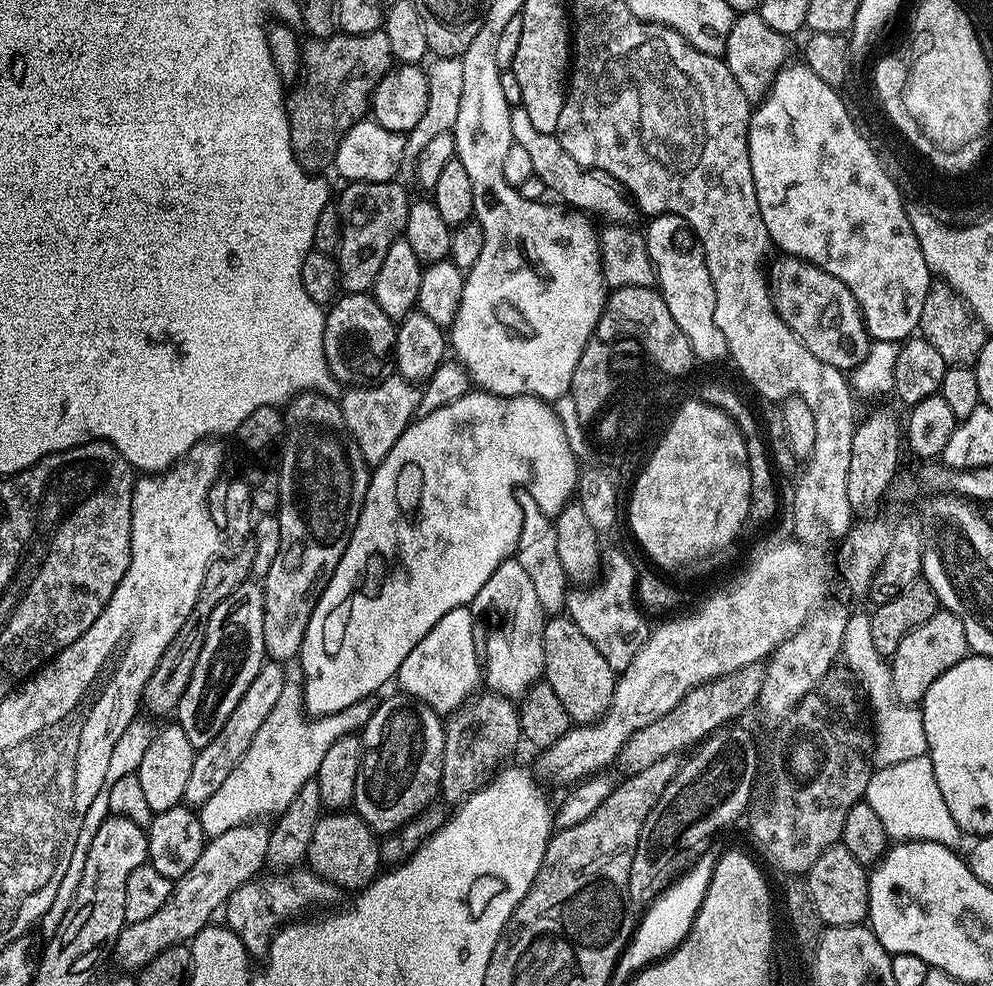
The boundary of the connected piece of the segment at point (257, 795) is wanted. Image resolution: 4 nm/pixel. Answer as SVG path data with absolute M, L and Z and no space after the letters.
M285 679L282 694L278 702L274 702L274 710L270 710L258 734L254 734L254 742L250 742L250 750L246 750L242 762L230 770L230 778L222 782L219 790L199 805L198 815L205 837L226 834L226 830L234 826L251 824L268 818L264 816L271 817L283 812L286 806L290 806L294 794L298 794L298 790L302 790L302 786L315 777L326 750L330 750L338 738L363 729L376 705L377 701L369 698L359 700L354 706L333 716L306 718L301 681Z

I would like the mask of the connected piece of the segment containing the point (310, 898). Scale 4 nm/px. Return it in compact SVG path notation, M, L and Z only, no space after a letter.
M292 866L280 870L277 876L261 874L255 880L248 880L224 903L222 909L223 923L246 946L249 954L255 953L256 948L267 949L276 935L278 926L297 917L303 908L311 904L326 904L338 895L336 885L323 880L316 872L307 866Z

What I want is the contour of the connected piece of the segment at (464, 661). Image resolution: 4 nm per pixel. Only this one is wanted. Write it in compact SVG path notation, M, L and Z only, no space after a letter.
M468 606L450 610L446 618L438 618L434 630L430 630L430 634L426 634L426 638L422 638L422 642L418 642L418 646L414 646L410 654L406 654L406 662L402 662L402 666L396 671L395 679L400 680L401 686L404 687L401 689L407 695L413 696L415 700L421 700L423 704L429 704L434 711L441 714L453 712L459 704L473 695L482 680L482 660L478 655L478 636L476 640L472 623L474 617L471 607Z

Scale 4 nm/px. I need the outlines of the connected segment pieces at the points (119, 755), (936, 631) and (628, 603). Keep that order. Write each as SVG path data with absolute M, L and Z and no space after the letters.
M134 722L130 726L126 726L126 730L122 730L122 738L118 738L118 742L114 742L114 751L110 754L110 763L104 779L105 788L98 790L98 794L94 794L94 802L90 802L90 810L86 810L86 818L82 818L82 830L78 830L78 846L74 846L74 858L70 858L66 878L62 878L62 886L58 886L58 894L54 894L54 902L50 906L50 910L46 910L46 914L39 922L41 929L55 930L66 918L66 914L70 910L70 902L74 902L74 894L78 894L78 882L82 878L82 870L86 866L86 854L90 850L90 842L94 842L94 834L98 834L98 826L102 826L104 819L110 815L108 810L110 790L108 788L114 786L114 782L118 782L118 778L131 772L135 773L142 766L142 757L146 754L146 746L150 746L154 732L153 729L150 730L146 725L140 723Z
M945 610L936 612L930 622L922 622L922 626L910 630L910 634L902 638L898 650L890 658L897 695L907 704L919 705L926 690L930 690L930 686L934 686L934 682L938 682L938 678L950 670L950 666L962 662L969 652L966 626L962 626L962 618Z
M605 551L602 556L602 571L599 573L600 581L589 588L569 587L564 598L568 619L576 623L578 630L582 630L582 634L586 634L586 638L590 638L594 646L598 646L598 654L602 654L602 658L610 662L613 672L617 674L630 666L634 654L638 654L638 650L648 640L650 631L650 624L644 621L645 613L638 607L637 575L638 568L622 553Z

